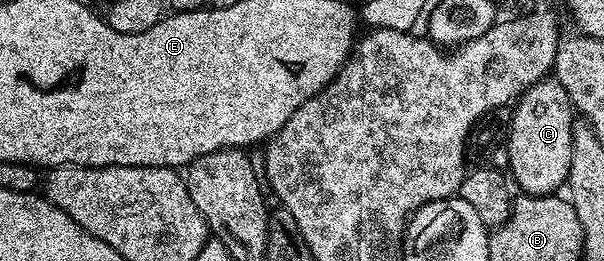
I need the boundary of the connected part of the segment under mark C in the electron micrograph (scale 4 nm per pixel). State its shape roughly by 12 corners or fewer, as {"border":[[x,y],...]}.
{"border":[[541,79],[514,102],[509,177],[529,197],[567,184],[577,114]]}

